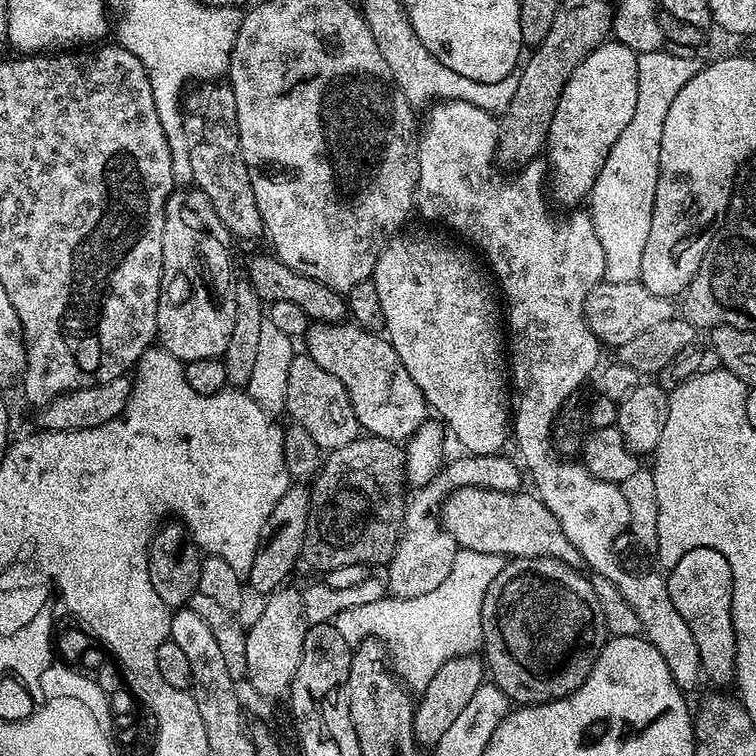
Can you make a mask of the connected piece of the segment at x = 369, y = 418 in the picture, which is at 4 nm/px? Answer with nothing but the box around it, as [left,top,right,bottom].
[306,322,430,442]

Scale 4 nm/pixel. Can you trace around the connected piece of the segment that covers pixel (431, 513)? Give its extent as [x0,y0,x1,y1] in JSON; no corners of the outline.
[386,454,521,599]

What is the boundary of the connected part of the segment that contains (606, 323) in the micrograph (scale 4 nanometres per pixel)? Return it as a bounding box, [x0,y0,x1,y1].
[584,279,673,346]

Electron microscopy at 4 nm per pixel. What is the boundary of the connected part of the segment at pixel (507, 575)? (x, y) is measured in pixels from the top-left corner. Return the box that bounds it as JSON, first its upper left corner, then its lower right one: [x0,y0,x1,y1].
[482,556,610,706]

